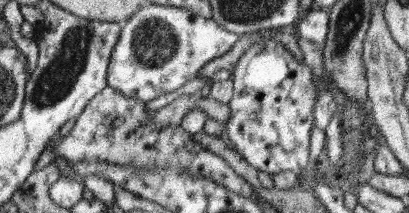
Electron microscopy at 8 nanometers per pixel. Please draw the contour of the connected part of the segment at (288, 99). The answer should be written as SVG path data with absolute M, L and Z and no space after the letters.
M262 38L260 42L248 46L231 72L233 95L228 103L230 119L224 123L224 139L227 144L242 154L244 162L269 175L309 169L310 135L315 126L314 107L318 99L318 88L314 84L312 70L306 63L300 64L284 44L272 38Z

